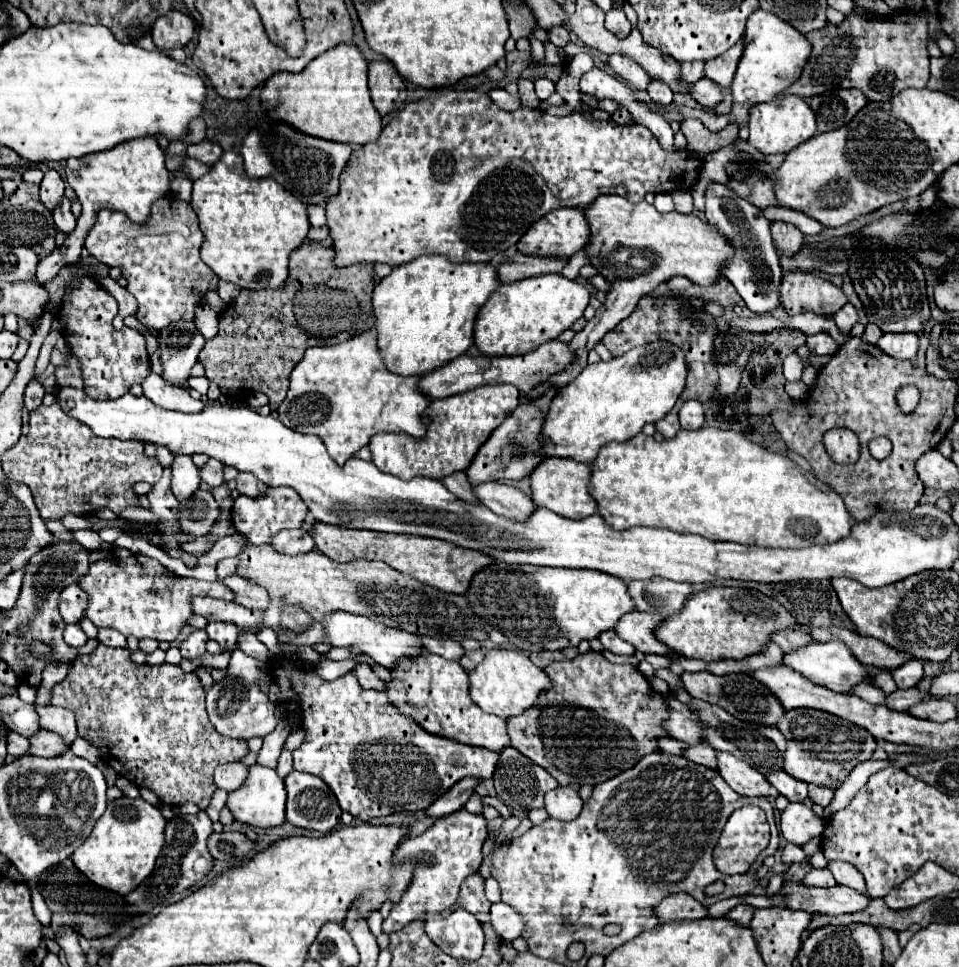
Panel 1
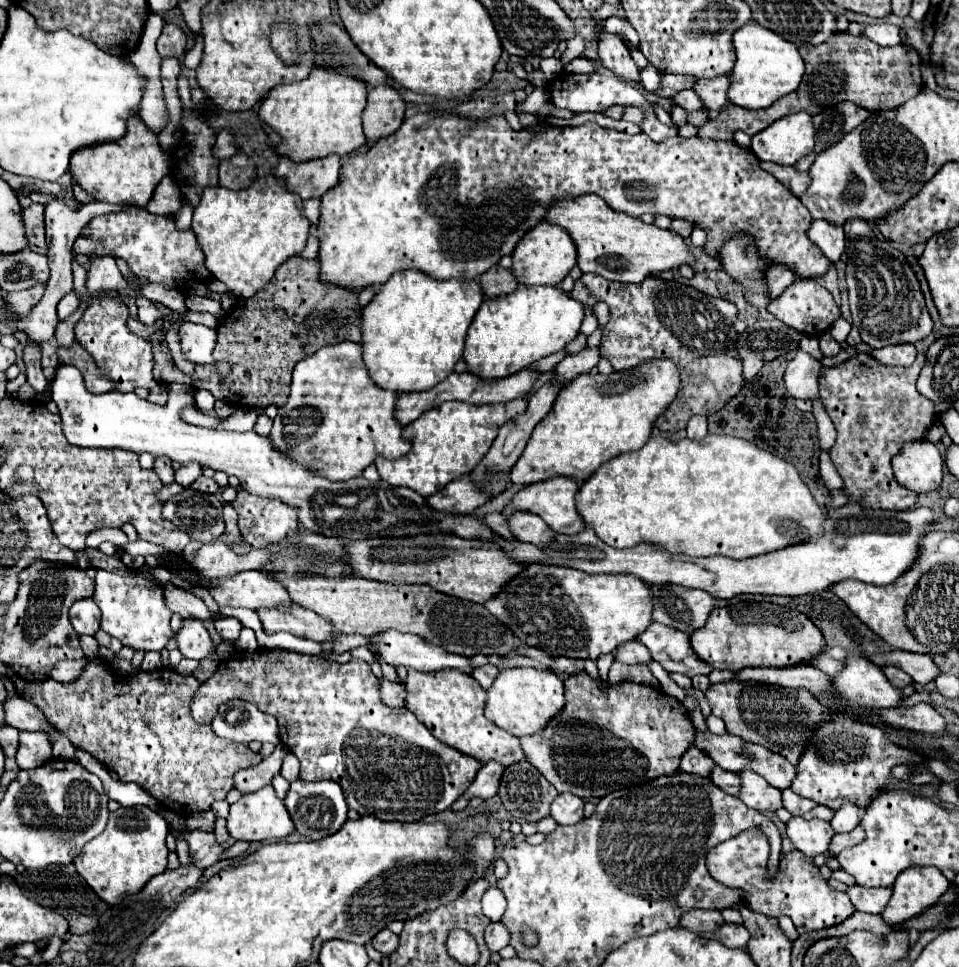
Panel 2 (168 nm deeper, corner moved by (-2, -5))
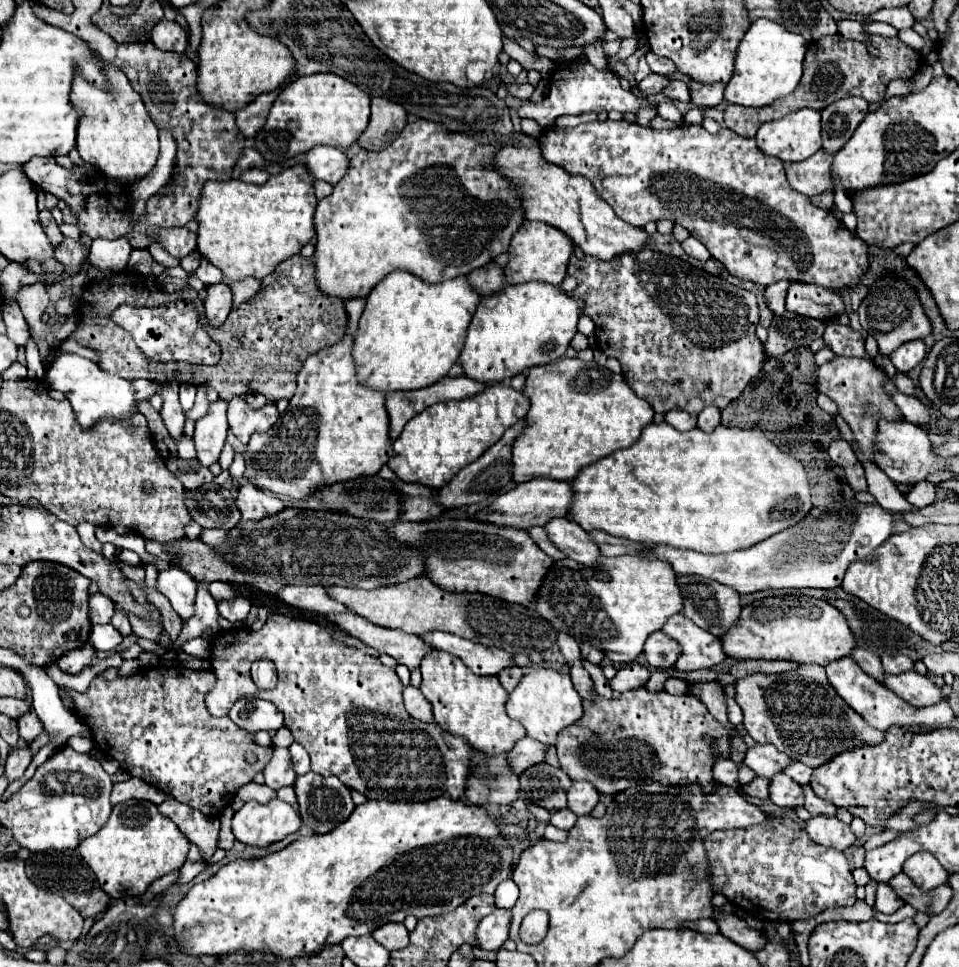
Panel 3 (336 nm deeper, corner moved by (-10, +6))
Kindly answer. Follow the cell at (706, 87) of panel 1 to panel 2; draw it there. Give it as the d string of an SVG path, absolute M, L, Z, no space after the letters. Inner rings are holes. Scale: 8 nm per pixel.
M687 90L687 92L679 92L679 96L673 96L675 104L679 104L681 108L685 108L687 112L693 110L703 110L703 100L699 98L699 94L695 90Z

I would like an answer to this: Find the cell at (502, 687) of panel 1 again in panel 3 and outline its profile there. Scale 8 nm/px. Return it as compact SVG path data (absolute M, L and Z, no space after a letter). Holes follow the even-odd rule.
M535 667L533 673L525 675L515 691L509 695L507 715L525 727L527 737L545 745L555 745L559 729L565 729L583 717L583 701L575 691L569 675L555 669Z

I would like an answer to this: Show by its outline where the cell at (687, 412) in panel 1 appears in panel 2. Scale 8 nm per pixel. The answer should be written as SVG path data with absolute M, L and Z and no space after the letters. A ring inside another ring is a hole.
M691 416L687 424L687 438L691 440L703 440L707 436L707 418L703 416Z

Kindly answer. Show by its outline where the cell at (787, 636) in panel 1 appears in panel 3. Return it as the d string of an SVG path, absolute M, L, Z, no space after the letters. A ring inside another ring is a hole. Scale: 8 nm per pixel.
M855 649L851 653L851 657L857 661L857 665L861 665L863 671L867 671L873 679L877 679L879 683L885 679L885 671L883 671L883 665L879 661L879 657L871 651L865 651L865 649Z

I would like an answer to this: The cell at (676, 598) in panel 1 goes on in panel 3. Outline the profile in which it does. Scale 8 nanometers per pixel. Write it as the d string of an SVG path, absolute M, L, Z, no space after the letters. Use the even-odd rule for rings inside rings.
M679 575L677 577L679 581L679 587L681 587L681 593L683 593L683 615L687 615L695 625L703 627L705 631L713 633L715 637L723 637L723 633L727 633L731 629L731 625L735 625L739 621L739 615L741 615L741 595L727 587L727 585L721 585L717 581L711 581L711 579L705 579L705 577L699 577L699 575Z

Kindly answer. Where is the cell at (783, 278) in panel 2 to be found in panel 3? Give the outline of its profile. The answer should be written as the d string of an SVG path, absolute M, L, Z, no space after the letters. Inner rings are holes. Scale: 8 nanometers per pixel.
M777 281L775 285L765 289L765 303L773 311L773 315L785 313L785 295L787 295L789 285L791 285L789 281Z

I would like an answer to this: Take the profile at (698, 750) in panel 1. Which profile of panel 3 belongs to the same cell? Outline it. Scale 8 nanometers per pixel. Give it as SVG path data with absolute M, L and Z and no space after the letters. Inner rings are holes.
M757 777L749 787L743 789L747 795L751 797L759 797L759 799L769 799L769 781Z

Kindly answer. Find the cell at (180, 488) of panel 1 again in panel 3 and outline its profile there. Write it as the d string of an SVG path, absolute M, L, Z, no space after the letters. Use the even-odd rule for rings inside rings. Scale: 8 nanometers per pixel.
M217 399L209 405L207 415L195 423L193 439L201 465L209 467L219 459L227 437L227 429L227 401Z

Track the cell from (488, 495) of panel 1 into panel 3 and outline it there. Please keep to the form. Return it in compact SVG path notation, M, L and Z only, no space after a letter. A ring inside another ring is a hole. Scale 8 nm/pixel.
M553 519L545 525L551 541L573 561L589 567L597 567L601 563L601 551L591 539L591 535L581 529L577 523L569 519Z

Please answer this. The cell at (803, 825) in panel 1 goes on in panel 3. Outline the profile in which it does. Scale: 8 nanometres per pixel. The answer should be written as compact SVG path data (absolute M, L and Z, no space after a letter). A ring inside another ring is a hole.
M811 817L805 823L805 831L819 845L833 847L837 851L845 851L855 843L855 835L851 833L849 825L841 823L837 817Z

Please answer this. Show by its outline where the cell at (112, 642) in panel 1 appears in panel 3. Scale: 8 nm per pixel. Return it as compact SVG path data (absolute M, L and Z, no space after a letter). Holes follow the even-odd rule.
M115 611L115 615L113 615L113 619L111 619L111 623L121 631L121 635L131 635L133 633L133 629L131 629L131 623L127 621L127 615L123 613L123 611Z

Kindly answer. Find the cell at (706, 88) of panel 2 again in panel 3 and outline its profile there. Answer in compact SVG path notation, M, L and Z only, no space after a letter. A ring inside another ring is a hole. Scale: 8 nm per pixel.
M699 81L689 83L691 89L691 103L695 107L717 107L723 101L725 85L703 85Z

